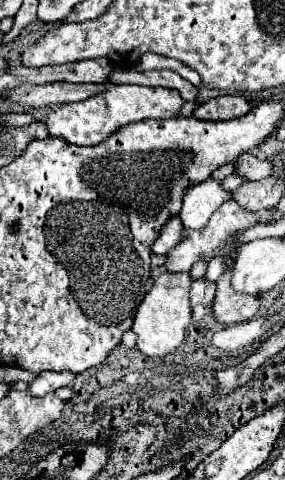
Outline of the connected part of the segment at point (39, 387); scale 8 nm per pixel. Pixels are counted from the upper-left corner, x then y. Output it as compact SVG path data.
M43 371L39 373L33 381L27 383L27 391L31 395L45 395L45 393L51 393L59 387L65 387L65 385L71 385L71 381L75 379L73 373L57 373L57 371Z

